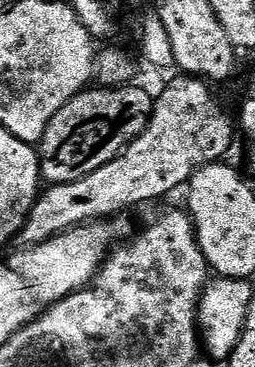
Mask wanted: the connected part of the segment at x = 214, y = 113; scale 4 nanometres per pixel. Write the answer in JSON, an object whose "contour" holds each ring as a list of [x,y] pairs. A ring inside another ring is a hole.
{"contour":[[[178,77],[167,88],[164,89],[160,95],[154,96],[155,108],[151,114],[151,120],[146,129],[138,135],[136,139],[132,141],[126,149],[121,152],[117,158],[113,161],[109,161],[105,165],[101,165],[101,169],[93,169],[93,173],[89,173],[89,177],[81,177],[81,181],[69,181],[68,183],[56,183],[48,186],[46,190],[40,194],[39,198],[35,200],[35,203],[31,207],[31,212],[27,215],[27,220],[23,222],[23,229],[19,232],[17,239],[20,244],[23,245],[34,245],[37,243],[44,243],[49,241],[54,235],[59,235],[63,231],[70,231],[72,227],[82,227],[84,223],[90,223],[92,221],[107,221],[112,217],[111,215],[119,215],[122,211],[127,211],[130,207],[139,207],[142,203],[151,203],[154,199],[163,199],[170,191],[175,191],[179,186],[182,188],[184,185],[190,184],[191,179],[202,167],[207,167],[210,163],[220,162],[224,158],[223,154],[231,147],[231,142],[234,141],[235,135],[237,139],[237,127],[229,116],[223,112],[223,107],[219,104],[219,99],[214,95],[212,88],[208,86],[204,80],[193,79],[190,77]]]}

